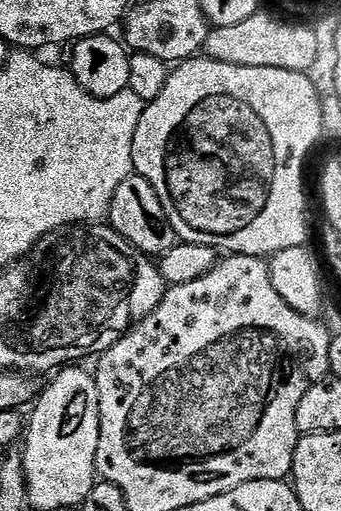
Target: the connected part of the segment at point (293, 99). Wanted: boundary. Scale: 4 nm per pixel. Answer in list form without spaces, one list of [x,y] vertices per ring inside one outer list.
[[[202,55],[197,59],[181,62],[171,72],[164,91],[160,91],[160,99],[147,104],[132,143],[133,172],[137,176],[147,177],[155,189],[164,190],[177,220],[182,220],[188,228],[195,229],[198,232],[195,234],[211,233],[214,237],[234,237],[237,233],[242,233],[241,252],[247,257],[266,259],[288,247],[307,244],[306,236],[310,233],[310,225],[306,222],[306,181],[302,178],[302,168],[305,167],[306,156],[313,151],[314,144],[323,140],[323,137],[322,97],[310,75],[276,67],[240,67],[232,63],[211,61],[209,57]]]

